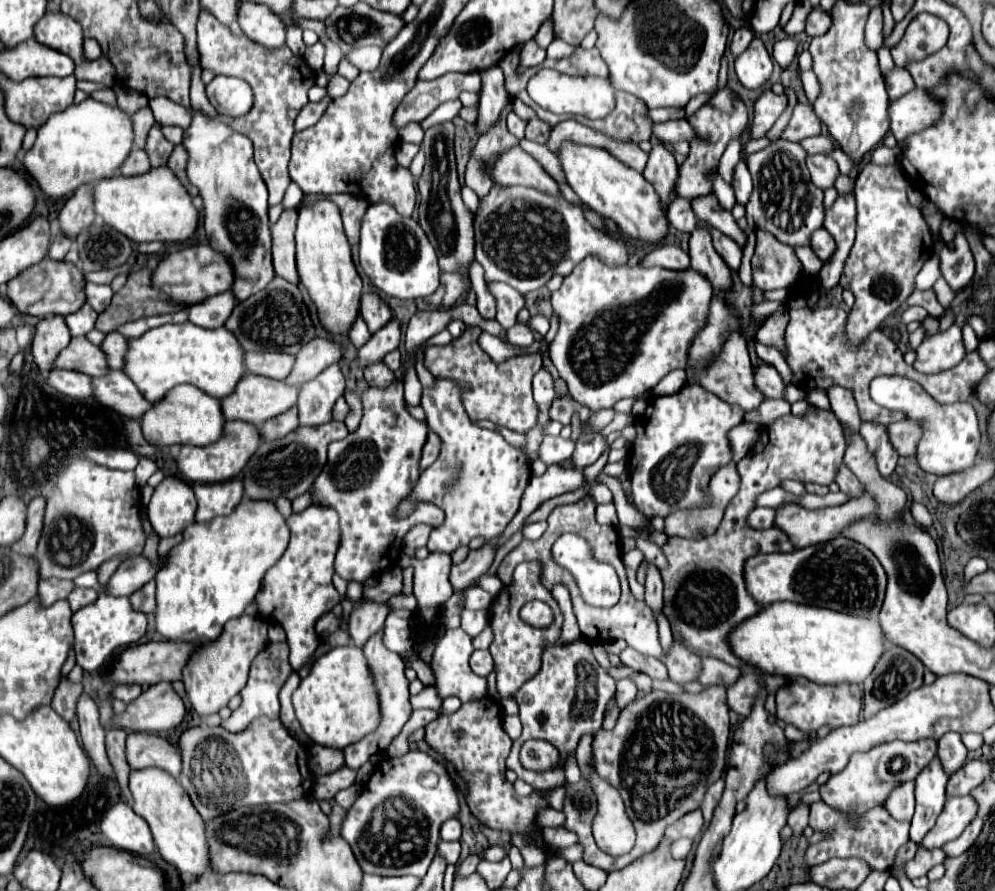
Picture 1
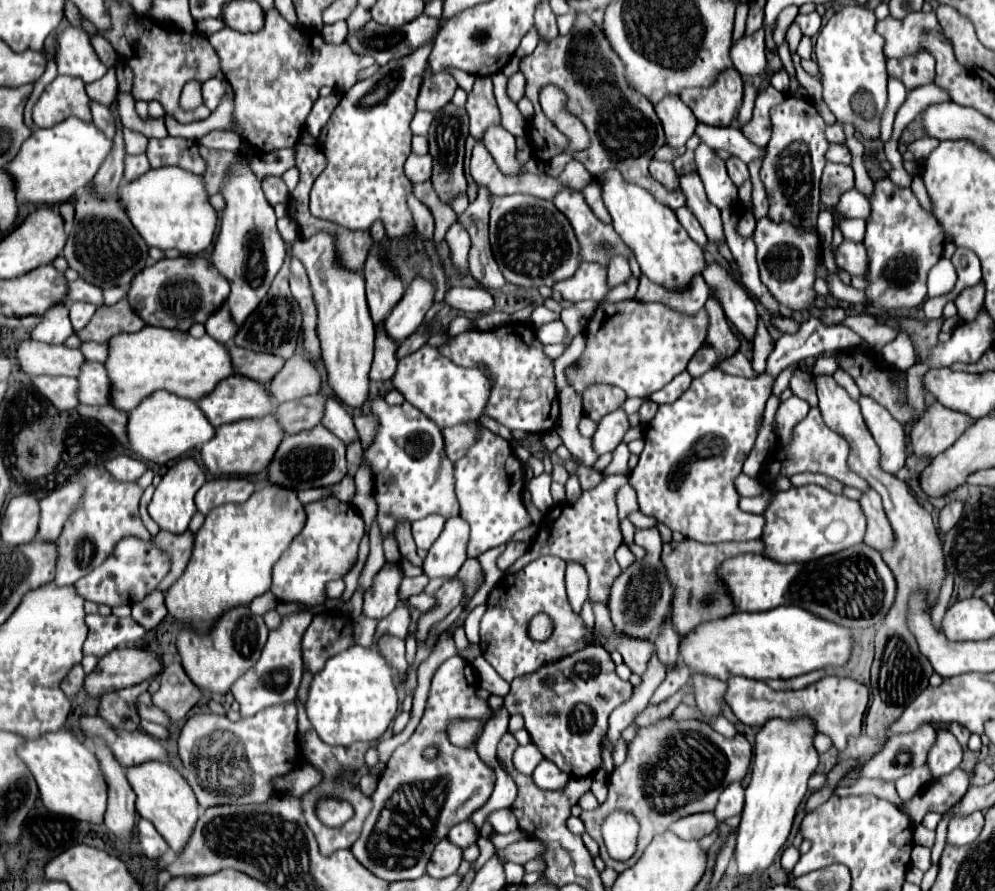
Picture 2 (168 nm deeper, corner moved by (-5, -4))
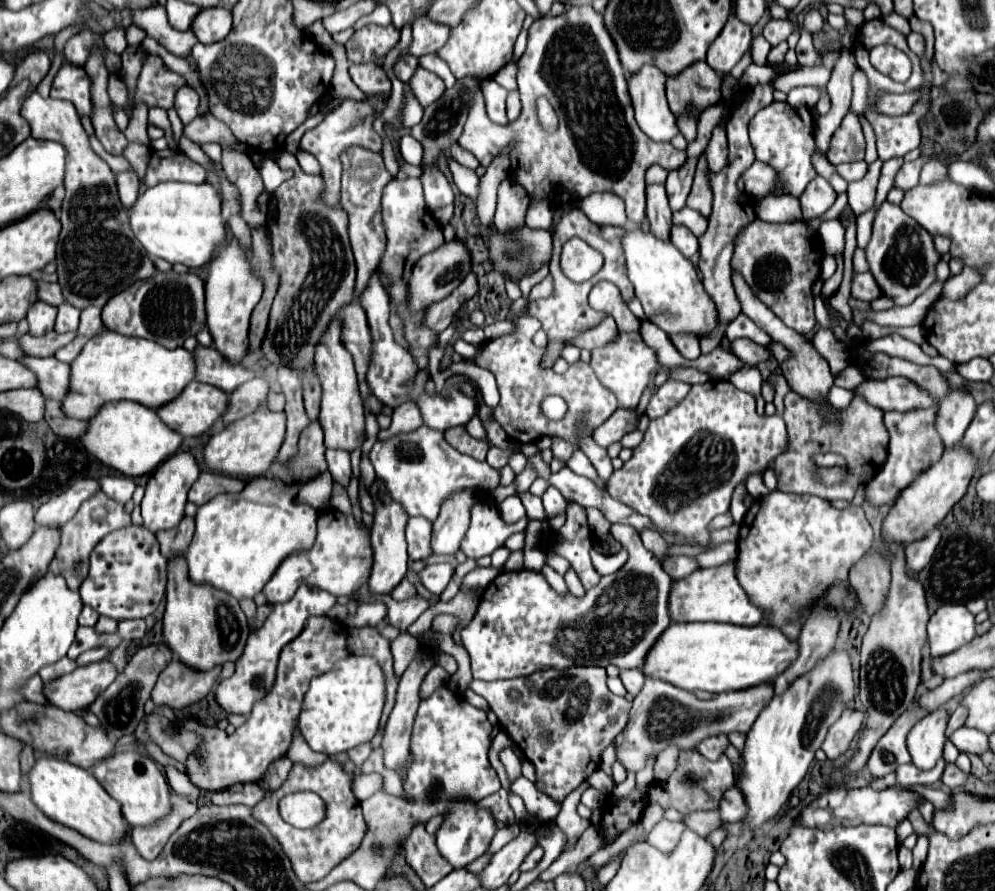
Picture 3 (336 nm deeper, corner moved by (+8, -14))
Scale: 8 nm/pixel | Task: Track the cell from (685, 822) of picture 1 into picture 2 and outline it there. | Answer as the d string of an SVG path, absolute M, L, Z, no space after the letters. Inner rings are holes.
M712 812L702 814L690 814L688 818L680 818L670 824L670 832L674 832L682 840L700 840L702 836L710 834L718 826Z

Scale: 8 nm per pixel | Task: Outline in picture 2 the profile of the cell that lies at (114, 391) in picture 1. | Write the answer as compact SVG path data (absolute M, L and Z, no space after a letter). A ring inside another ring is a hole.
M84 362L78 374L78 398L82 404L110 404L110 382L100 362Z

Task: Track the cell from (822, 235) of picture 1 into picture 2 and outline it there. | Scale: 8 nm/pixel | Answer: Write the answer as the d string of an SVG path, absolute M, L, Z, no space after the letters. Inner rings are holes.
M844 240L842 246L838 248L836 264L844 268L850 276L864 278L864 274L868 274L868 254L864 250L864 244Z

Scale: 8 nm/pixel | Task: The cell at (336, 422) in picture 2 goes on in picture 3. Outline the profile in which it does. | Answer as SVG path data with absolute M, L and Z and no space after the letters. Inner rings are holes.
M327 450L325 452L327 464L329 464L329 472L333 476L333 480L337 480L339 484L347 486L349 478L351 478L351 460L349 460L349 452L345 450Z

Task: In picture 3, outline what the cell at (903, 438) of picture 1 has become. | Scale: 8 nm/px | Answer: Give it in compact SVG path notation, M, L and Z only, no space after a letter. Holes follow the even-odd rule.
M955 390L945 396L935 418L935 428L945 448L953 448L957 442L961 442L969 422L975 416L975 408L977 408L975 400L965 392Z

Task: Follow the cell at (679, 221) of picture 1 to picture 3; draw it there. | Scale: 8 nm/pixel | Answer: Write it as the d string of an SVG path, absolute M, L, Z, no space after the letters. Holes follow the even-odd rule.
M671 226L671 242L683 252L683 256L691 258L699 250L699 240L687 226Z

